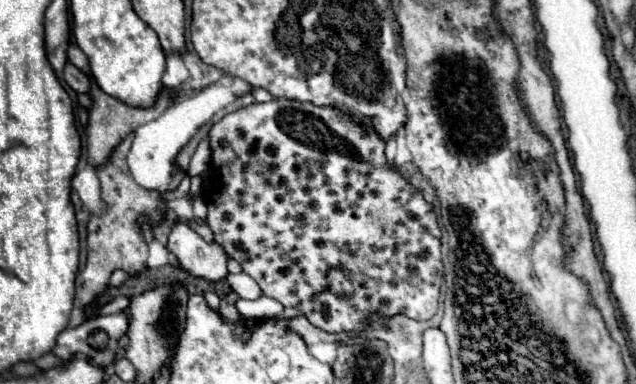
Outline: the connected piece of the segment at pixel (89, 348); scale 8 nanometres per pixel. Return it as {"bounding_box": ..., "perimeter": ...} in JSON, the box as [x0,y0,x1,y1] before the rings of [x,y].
{"bounding_box":[53,312,129,368],"perimeter":[[[125,312],[85,320],[83,324],[75,328],[65,328],[59,334],[53,354],[63,360],[85,354],[93,366],[107,368],[115,360],[119,338],[127,332],[127,328],[129,318]]]}

